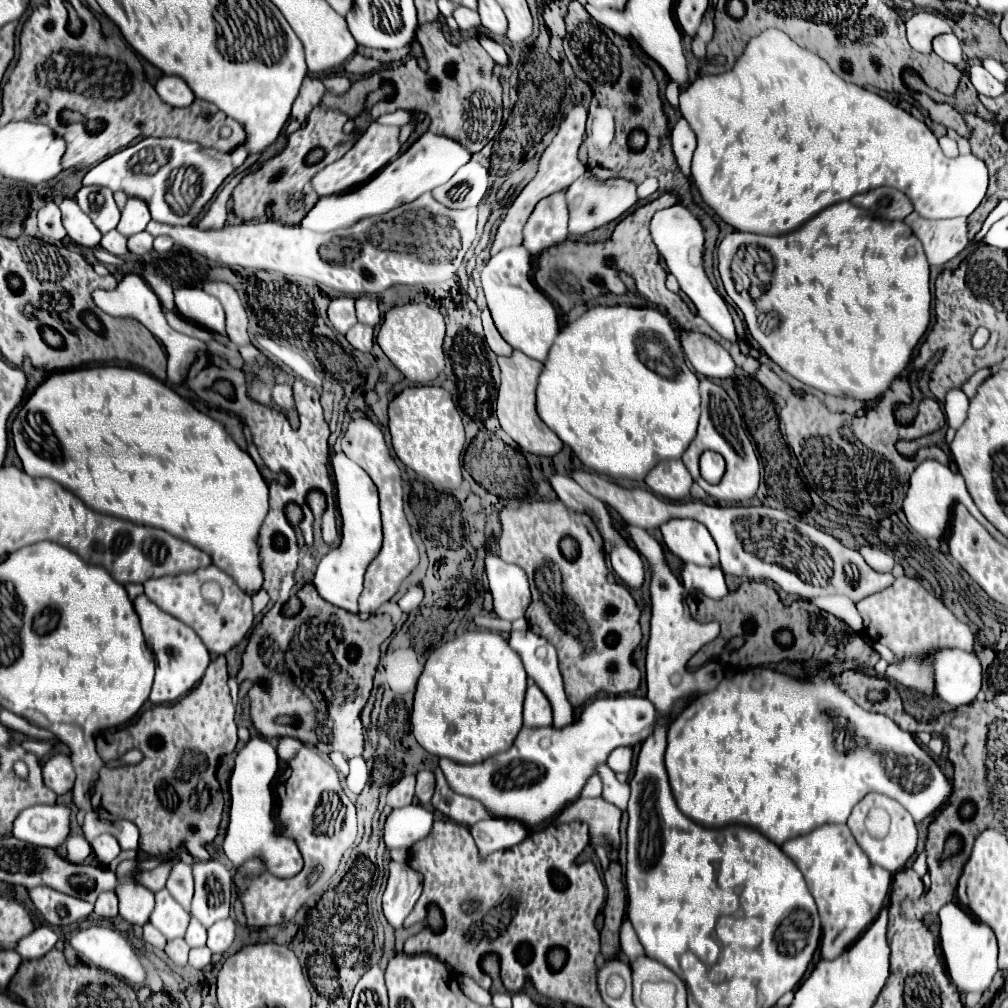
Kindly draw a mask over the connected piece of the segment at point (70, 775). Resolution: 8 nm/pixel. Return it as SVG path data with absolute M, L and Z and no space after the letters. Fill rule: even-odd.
M66 754L52 756L42 766L42 776L44 776L44 784L50 790L54 790L58 796L66 794L74 786L74 768Z

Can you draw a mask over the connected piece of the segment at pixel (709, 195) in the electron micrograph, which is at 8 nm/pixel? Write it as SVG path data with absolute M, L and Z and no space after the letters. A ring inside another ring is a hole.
M764 30L762 36L752 38L750 44L746 46L744 54L740 56L740 60L736 62L736 66L730 72L726 72L726 74L698 74L694 78L694 82L688 86L688 90L680 94L680 110L682 110L682 116L688 120L688 124L692 126L692 130L696 132L696 138L698 138L698 148L696 148L694 158L692 158L692 180L696 180L696 186L698 186L704 202L724 222L732 224L736 230L754 232L754 234L788 234L792 230L798 230L804 222L814 218L818 212L822 212L830 204L848 200L854 194L862 194L866 190L874 190L876 186L898 188L900 192L904 192L910 198L914 210L920 216L930 218L930 220L970 216L986 196L988 170L986 170L986 164L980 158L976 158L974 154L966 154L966 156L958 156L958 158L946 158L944 152L938 146L938 138L932 134L932 130L924 122L916 120L908 112L904 112L898 106L890 104L882 96L866 90L862 86L856 86L856 84L850 84L850 82L842 80L838 74L832 72L832 68L820 56L800 48L782 30Z

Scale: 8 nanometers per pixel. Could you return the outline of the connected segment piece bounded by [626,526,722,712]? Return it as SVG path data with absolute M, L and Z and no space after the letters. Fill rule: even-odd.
M626 526L630 540L638 548L638 552L648 560L652 578L650 578L650 600L652 600L652 618L650 618L650 640L648 640L648 654L646 654L646 684L648 684L648 700L660 710L668 712L672 704L692 692L710 692L722 680L722 670L696 670L688 672L686 662L710 640L720 634L718 624L700 624L696 622L685 603L687 590L682 582L670 570L664 548L642 528Z

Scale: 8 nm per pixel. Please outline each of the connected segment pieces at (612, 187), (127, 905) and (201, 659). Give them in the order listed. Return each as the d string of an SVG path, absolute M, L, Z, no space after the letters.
M590 172L580 176L568 190L566 190L566 200L568 200L568 210L570 210L570 234L586 234L590 230L596 230L622 214L626 214L630 208L638 204L638 194L636 194L636 184L626 178L608 178L608 180L596 180Z
M134 874L118 882L116 894L120 900L120 916L130 924L144 926L154 908L154 894L148 888L136 884Z
M138 596L134 600L134 608L140 616L146 644L150 646L150 650L156 656L156 678L154 678L150 702L152 704L176 702L186 692L190 692L196 686L196 682L202 678L204 670L210 664L210 654L190 626L186 626L184 622L180 622L172 614L160 610L148 596Z

